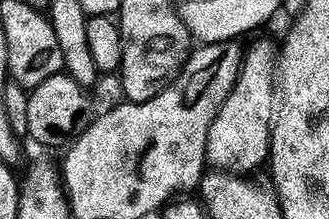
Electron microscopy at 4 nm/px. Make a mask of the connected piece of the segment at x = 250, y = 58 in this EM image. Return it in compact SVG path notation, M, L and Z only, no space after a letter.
M260 40L253 48L244 53L244 65L236 79L234 90L222 102L214 122L210 126L210 134L206 138L207 163L213 169L237 174L252 174L260 163L268 160L268 147L272 144L272 125L274 123L274 105L278 96L274 89L278 84L278 48L268 40Z

